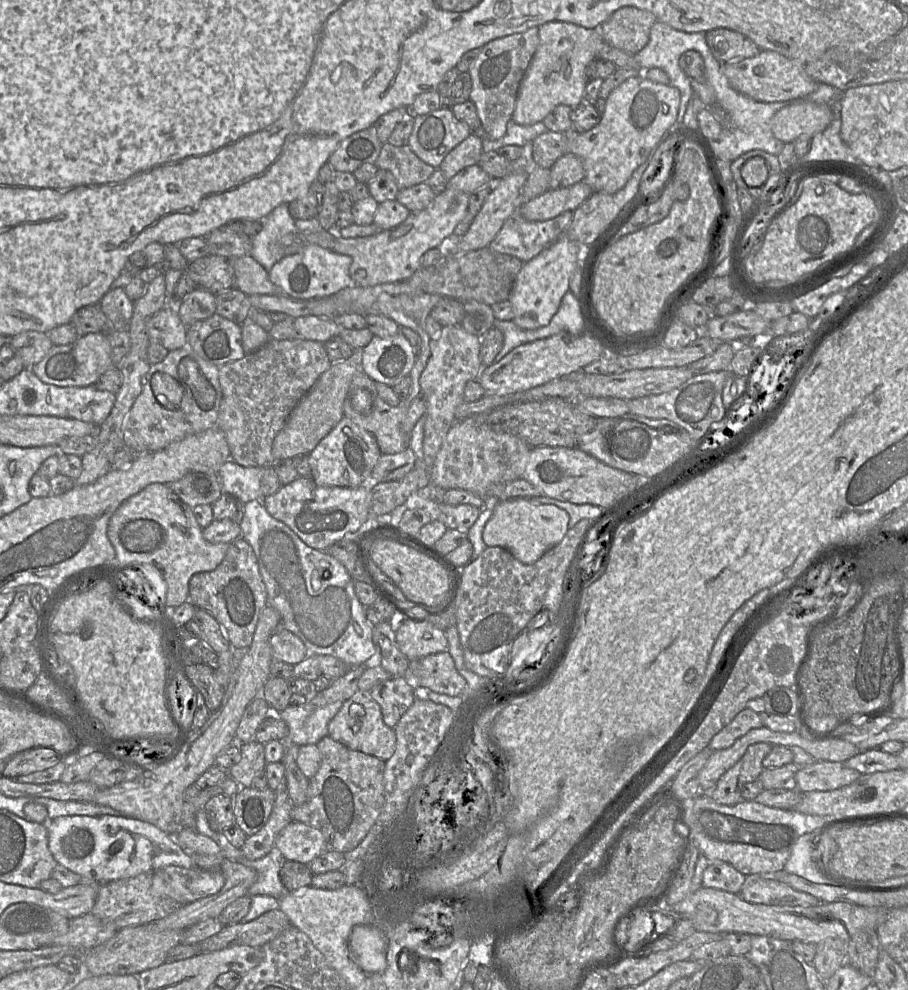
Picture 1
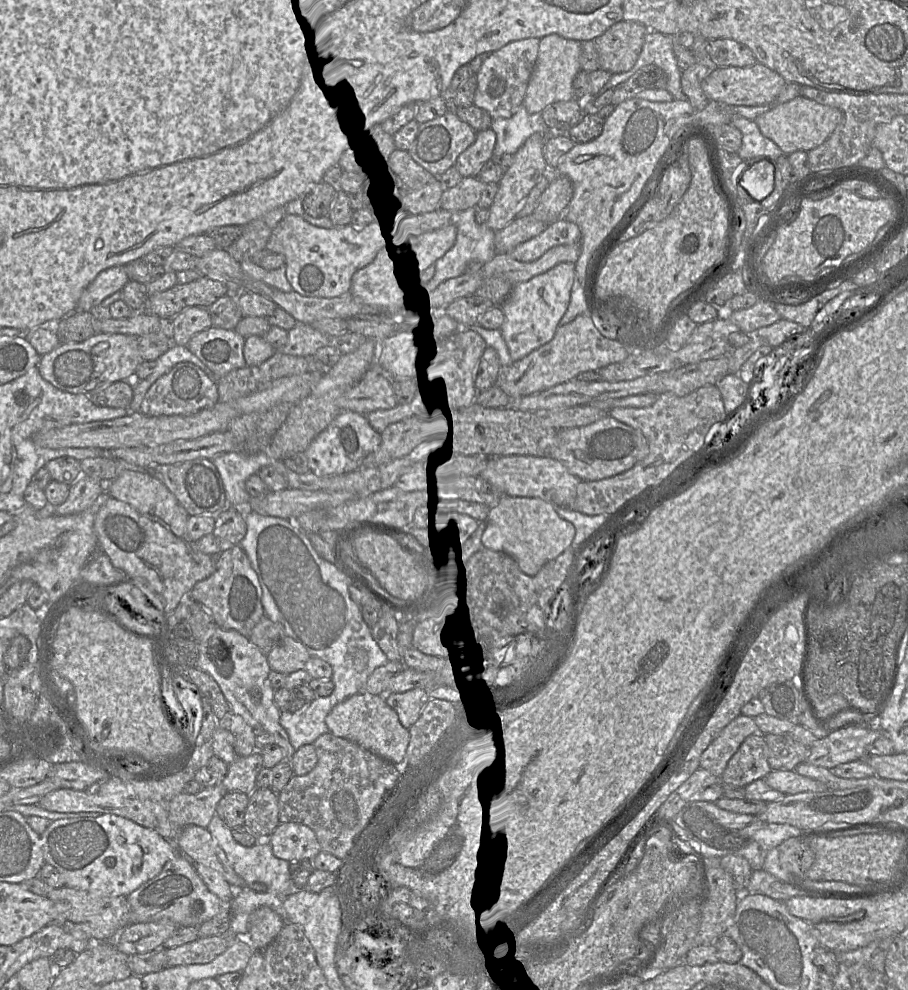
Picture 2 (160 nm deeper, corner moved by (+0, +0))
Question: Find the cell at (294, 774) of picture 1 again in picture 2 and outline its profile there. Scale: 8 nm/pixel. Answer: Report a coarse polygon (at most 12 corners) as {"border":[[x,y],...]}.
{"border":[[218,626],[196,642],[197,668],[232,713],[290,759],[266,655]]}

